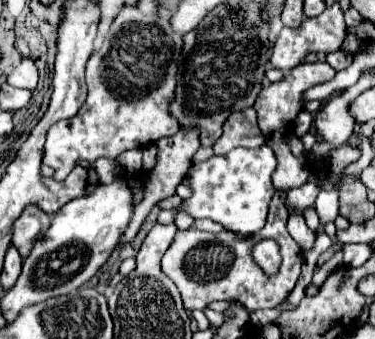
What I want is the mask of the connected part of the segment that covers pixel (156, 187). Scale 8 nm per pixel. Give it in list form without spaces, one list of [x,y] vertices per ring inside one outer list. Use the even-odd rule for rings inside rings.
[[[187,127],[187,129],[181,129],[179,133],[171,135],[171,137],[163,137],[157,141],[157,165],[151,173],[147,173],[147,181],[143,183],[143,199],[135,205],[135,211],[133,211],[133,219],[125,231],[125,235],[121,237],[121,245],[125,243],[131,243],[137,235],[137,231],[141,229],[145,217],[149,215],[149,211],[163,199],[169,199],[173,193],[175,193],[175,187],[181,183],[183,179],[183,173],[191,167],[191,157],[195,155],[195,151],[201,147],[201,139],[199,139],[199,129],[197,127]]]

